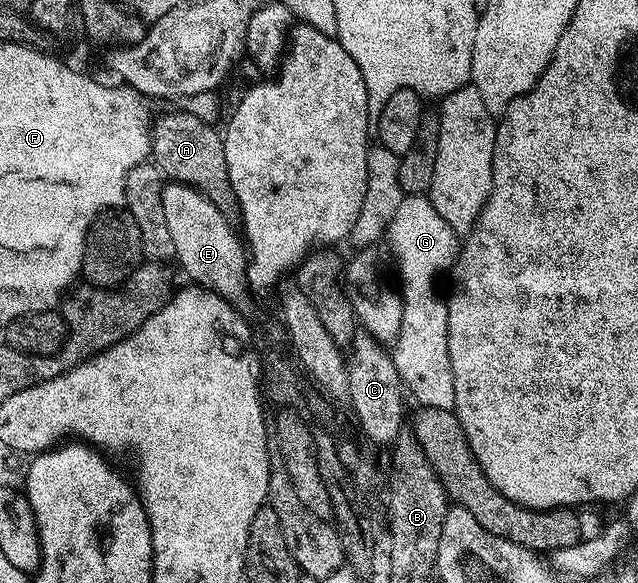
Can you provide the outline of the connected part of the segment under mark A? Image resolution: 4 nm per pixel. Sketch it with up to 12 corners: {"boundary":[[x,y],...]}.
{"boundary":[[185,110],[150,130],[163,177],[239,219],[223,133]]}

